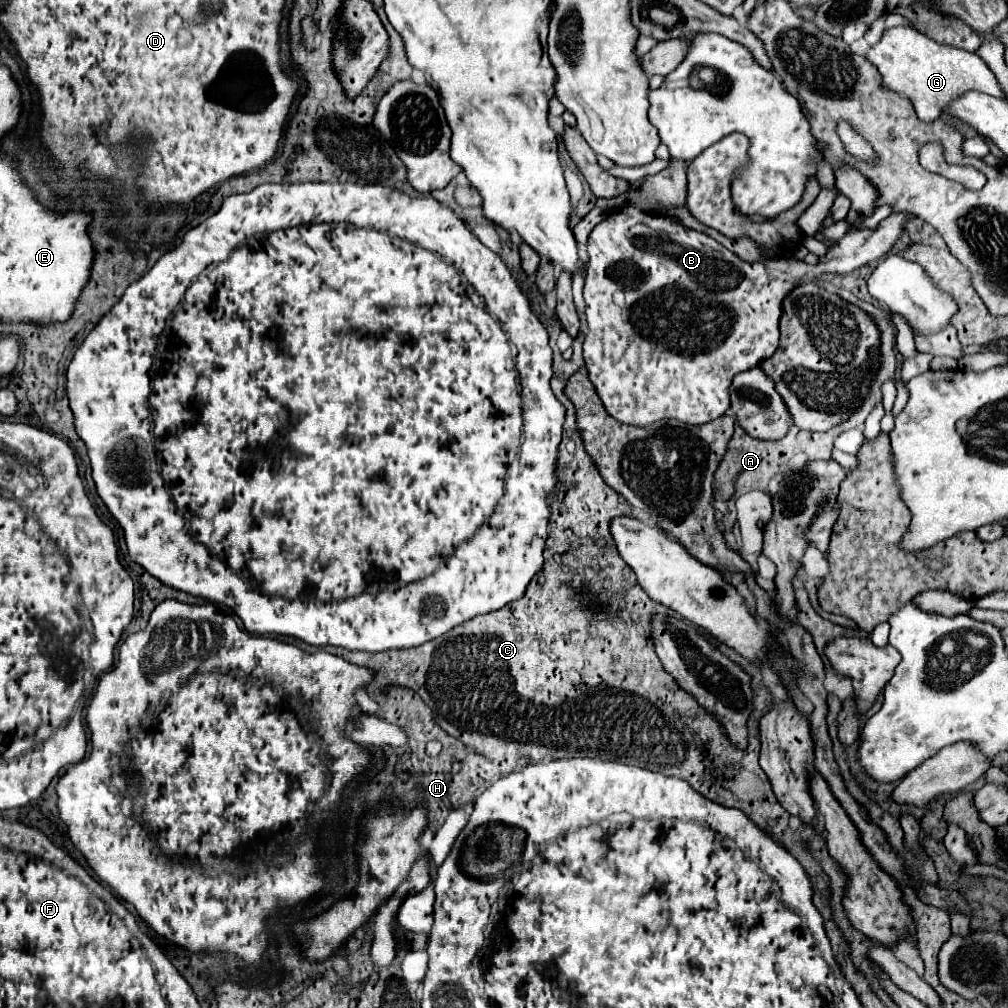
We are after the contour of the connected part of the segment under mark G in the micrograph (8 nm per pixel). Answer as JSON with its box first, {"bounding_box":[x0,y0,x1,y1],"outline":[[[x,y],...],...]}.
{"bounding_box":[867,26,1005,122],"outline":[[[897,26],[885,30],[881,42],[869,48],[867,60],[881,70],[885,88],[903,94],[913,102],[915,112],[923,122],[937,120],[949,106],[949,102],[953,102],[955,98],[959,98],[969,90],[977,90],[997,98],[1005,96],[997,84],[995,74],[977,54],[947,44],[937,44],[929,36],[909,26]]]}

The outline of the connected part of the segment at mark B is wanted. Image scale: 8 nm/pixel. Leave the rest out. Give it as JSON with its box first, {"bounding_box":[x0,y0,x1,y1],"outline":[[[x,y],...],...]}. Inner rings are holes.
{"bounding_box":[583,206,909,426],"outline":[[[633,206],[615,208],[613,214],[597,224],[589,236],[591,258],[583,288],[587,314],[583,358],[605,410],[609,416],[617,418],[617,422],[629,426],[647,426],[663,418],[675,418],[685,424],[705,424],[723,416],[731,406],[729,386],[733,376],[759,366],[761,360],[775,354],[779,346],[783,298],[797,284],[811,282],[819,274],[847,274],[883,258],[901,238],[909,218],[909,212],[893,212],[881,220],[875,230],[847,232],[815,266],[793,258],[749,264],[707,234],[695,232],[657,214],[641,212]],[[617,292],[623,294],[625,308],[613,302]]]}

